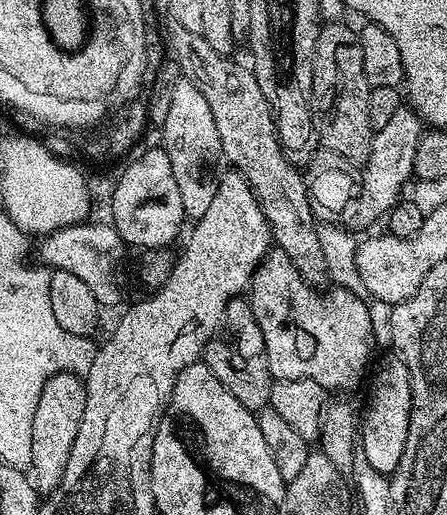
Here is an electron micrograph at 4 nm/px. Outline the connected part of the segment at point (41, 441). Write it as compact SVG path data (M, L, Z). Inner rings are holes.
M58 372L43 386L39 406L35 406L35 422L31 422L31 462L28 465L38 493L53 494L56 488L62 487L67 462L71 458L71 446L75 446L79 422L83 422L83 406L87 406L87 394L80 375Z

